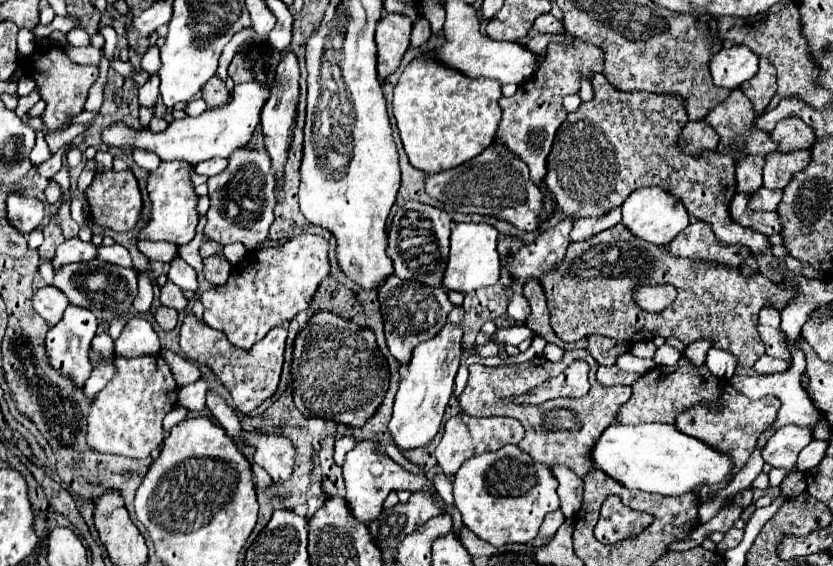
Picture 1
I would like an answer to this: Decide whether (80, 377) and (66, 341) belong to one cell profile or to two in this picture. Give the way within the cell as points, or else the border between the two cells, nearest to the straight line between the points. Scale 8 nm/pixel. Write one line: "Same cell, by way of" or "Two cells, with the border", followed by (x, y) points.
Same cell, by way of (64, 356)

